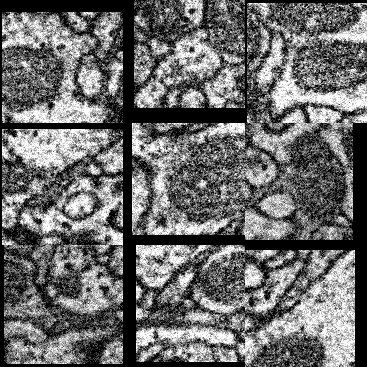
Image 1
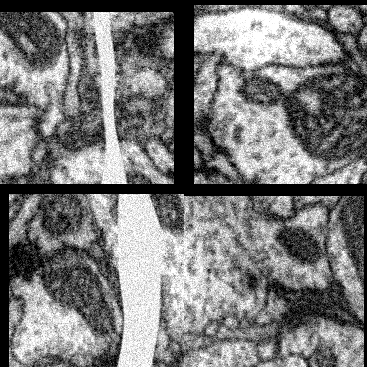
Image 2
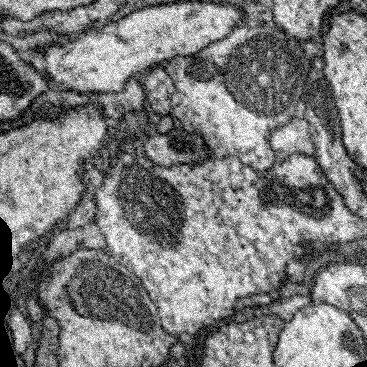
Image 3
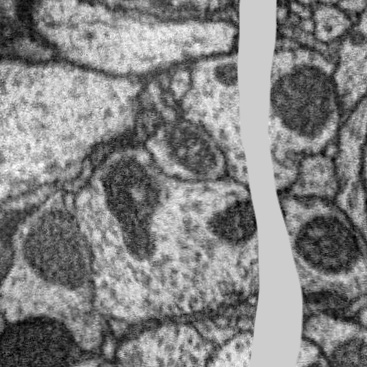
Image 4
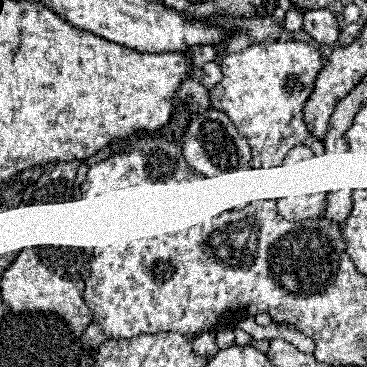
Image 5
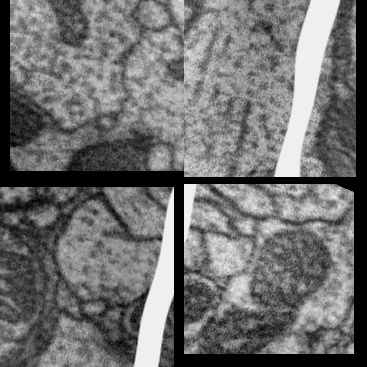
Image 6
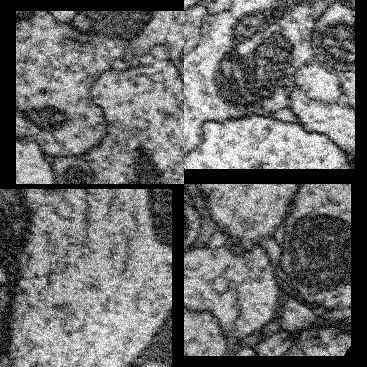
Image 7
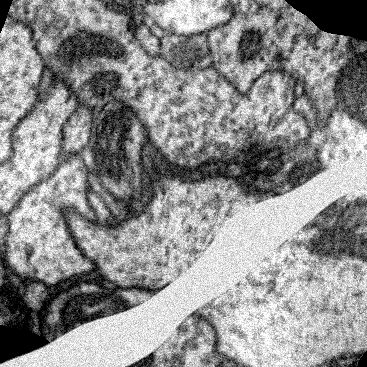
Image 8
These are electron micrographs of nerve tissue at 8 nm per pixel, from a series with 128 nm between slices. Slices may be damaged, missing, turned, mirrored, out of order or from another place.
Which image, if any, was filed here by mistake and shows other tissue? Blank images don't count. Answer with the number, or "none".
1

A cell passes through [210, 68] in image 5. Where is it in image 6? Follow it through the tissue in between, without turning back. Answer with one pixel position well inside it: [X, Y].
[92, 308]

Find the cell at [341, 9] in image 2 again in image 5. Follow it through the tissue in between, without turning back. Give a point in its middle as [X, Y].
[322, 25]

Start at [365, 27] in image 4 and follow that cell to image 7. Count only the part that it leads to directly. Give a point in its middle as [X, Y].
[196, 336]

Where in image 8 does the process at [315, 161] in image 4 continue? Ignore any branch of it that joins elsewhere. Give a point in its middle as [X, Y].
[76, 131]

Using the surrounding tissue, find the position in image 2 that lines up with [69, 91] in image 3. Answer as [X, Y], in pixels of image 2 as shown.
[87, 71]

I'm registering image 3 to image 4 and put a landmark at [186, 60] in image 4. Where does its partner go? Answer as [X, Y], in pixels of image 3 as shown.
[163, 61]

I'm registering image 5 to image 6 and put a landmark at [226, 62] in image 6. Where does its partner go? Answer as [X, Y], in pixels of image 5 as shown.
[74, 74]

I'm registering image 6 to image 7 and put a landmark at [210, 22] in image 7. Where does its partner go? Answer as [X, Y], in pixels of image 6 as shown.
[332, 323]

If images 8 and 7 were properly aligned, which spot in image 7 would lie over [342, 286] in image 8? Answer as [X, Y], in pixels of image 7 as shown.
[83, 226]

